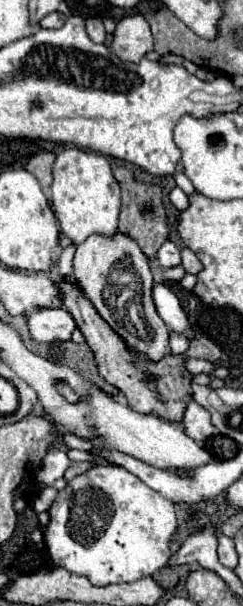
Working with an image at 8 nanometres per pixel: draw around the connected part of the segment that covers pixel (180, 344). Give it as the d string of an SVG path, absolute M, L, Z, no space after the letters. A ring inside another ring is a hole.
M170 333L170 347L172 347L174 355L182 355L182 353L188 351L188 341L184 337L180 337L180 335Z

